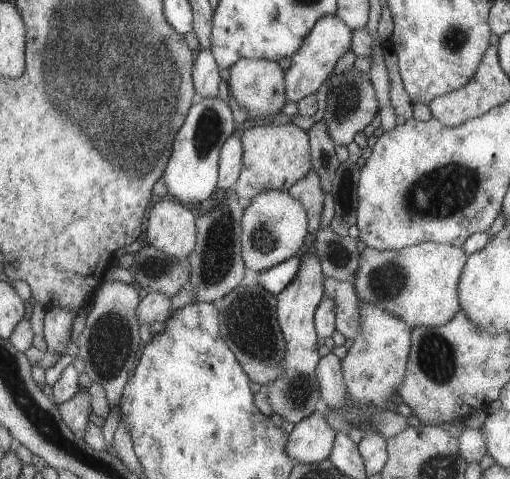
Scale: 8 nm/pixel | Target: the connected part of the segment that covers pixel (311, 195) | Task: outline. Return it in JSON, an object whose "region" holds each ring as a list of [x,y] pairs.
{"region":[[[311,168],[301,179],[288,187],[287,192],[289,196],[297,198],[304,205],[308,217],[308,240],[310,240],[313,233],[317,231],[323,196],[325,195],[324,189],[320,185],[320,177]]]}

